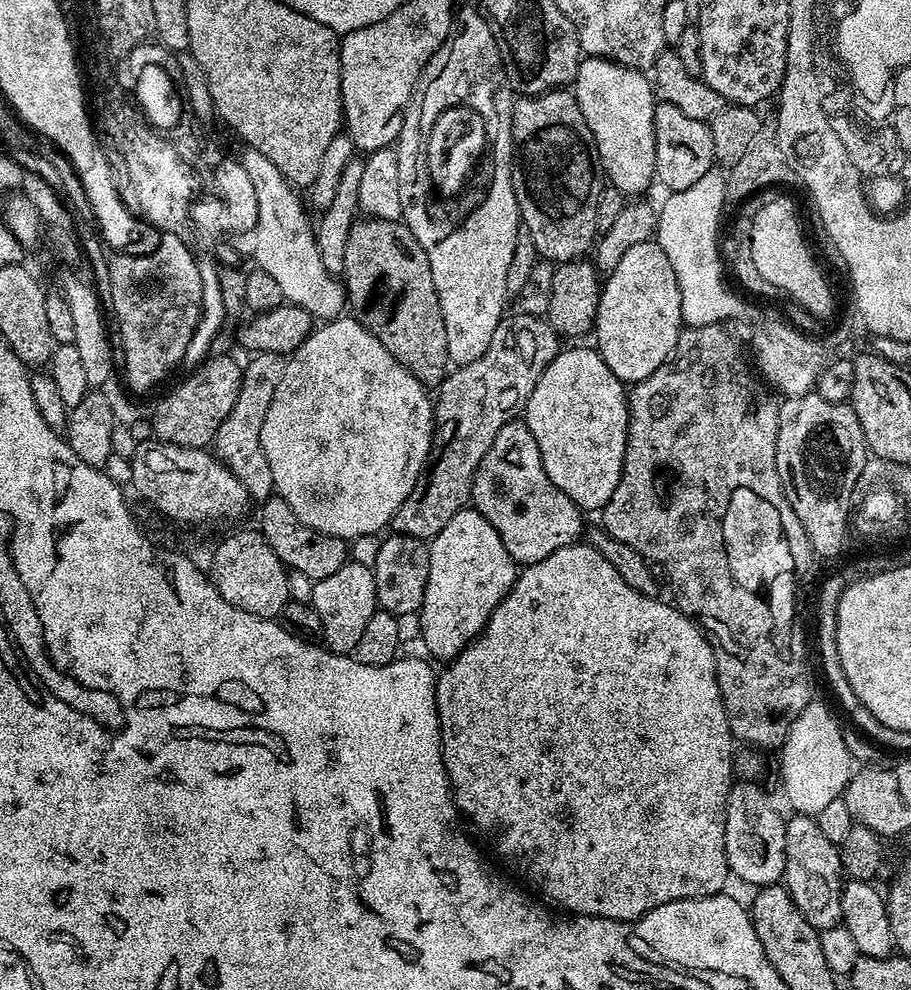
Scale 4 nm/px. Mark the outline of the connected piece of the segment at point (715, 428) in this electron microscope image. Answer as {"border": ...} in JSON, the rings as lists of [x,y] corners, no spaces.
{"border":[[[694,326],[693,328],[684,328],[681,331],[676,348],[672,351],[672,357],[668,359],[665,364],[658,366],[658,370],[654,370],[654,374],[650,374],[650,378],[639,380],[638,383],[631,385],[630,391],[627,393],[628,398],[628,441],[626,442],[626,450],[624,451],[624,461],[622,462],[622,474],[618,478],[618,486],[614,490],[614,494],[610,494],[610,502],[606,502],[606,506],[599,513],[599,523],[602,525],[604,531],[609,532],[614,538],[618,538],[618,542],[626,542],[626,546],[634,546],[634,550],[638,550],[638,554],[642,554],[645,560],[651,562],[653,565],[664,567],[664,572],[668,575],[670,583],[676,587],[677,600],[674,600],[675,607],[680,611],[691,616],[693,620],[697,621],[705,633],[710,634],[711,639],[714,641],[715,647],[719,649],[720,653],[716,662],[716,677],[718,678],[718,686],[722,694],[722,702],[726,710],[726,718],[728,725],[732,731],[733,737],[737,741],[740,740],[744,746],[751,746],[756,750],[765,750],[764,748],[779,749],[781,744],[787,738],[788,728],[791,723],[801,714],[802,710],[806,709],[808,703],[814,700],[812,694],[812,668],[807,664],[804,659],[807,658],[808,652],[804,649],[804,636],[800,632],[796,632],[796,568],[804,568],[808,564],[808,559],[813,559],[814,553],[810,542],[806,538],[806,530],[802,530],[802,522],[798,522],[798,514],[794,514],[794,510],[790,506],[790,502],[784,493],[782,482],[778,478],[778,462],[776,461],[776,447],[778,446],[778,422],[780,421],[780,406],[781,401],[775,400],[771,396],[773,393],[754,375],[753,369],[748,369],[744,365],[744,360],[740,357],[740,352],[736,349],[736,344],[732,341],[733,333],[726,328],[719,328],[718,326]]]}

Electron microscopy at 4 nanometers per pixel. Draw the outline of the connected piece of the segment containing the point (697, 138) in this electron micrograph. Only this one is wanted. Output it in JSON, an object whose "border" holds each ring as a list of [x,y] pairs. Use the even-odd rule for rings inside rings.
{"border":[[[663,102],[657,103],[654,110],[654,154],[656,155],[655,179],[665,184],[668,192],[686,190],[686,186],[694,186],[706,170],[714,166],[714,138],[712,129],[698,118],[690,118],[682,114],[678,106]]]}

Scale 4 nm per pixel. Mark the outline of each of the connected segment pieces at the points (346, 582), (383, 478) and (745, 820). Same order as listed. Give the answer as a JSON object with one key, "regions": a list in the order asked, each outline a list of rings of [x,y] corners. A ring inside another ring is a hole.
{"regions":[[[[346,562],[334,570],[330,578],[315,581],[311,604],[314,610],[318,610],[318,618],[322,618],[323,647],[337,652],[339,656],[355,653],[370,618],[378,610],[376,573],[364,565]]],[[[344,314],[333,318],[319,326],[313,327],[311,334],[298,346],[296,352],[287,357],[282,382],[278,382],[278,390],[274,390],[274,399],[270,402],[270,410],[266,410],[266,422],[262,422],[260,437],[262,438],[262,454],[266,454],[266,462],[270,462],[270,474],[275,495],[280,496],[306,522],[306,526],[314,526],[322,534],[330,534],[342,538],[346,542],[358,539],[362,535],[380,534],[391,525],[394,514],[402,502],[406,502],[406,494],[414,490],[414,482],[418,482],[420,473],[428,463],[428,453],[432,450],[432,433],[434,431],[434,400],[429,389],[410,370],[406,370],[351,315]]],[[[738,780],[732,785],[731,792],[727,800],[727,816],[726,816],[726,856],[729,873],[748,884],[754,885],[754,888],[768,887],[770,884],[779,883],[783,879],[785,870],[785,848],[786,848],[786,830],[787,821],[785,817],[781,817],[777,810],[772,806],[767,794],[758,786],[755,781]]]]}

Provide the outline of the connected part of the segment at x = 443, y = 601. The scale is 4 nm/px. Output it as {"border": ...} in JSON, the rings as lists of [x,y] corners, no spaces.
{"border":[[[465,506],[462,510],[458,510],[458,514],[454,514],[454,518],[450,518],[450,522],[446,522],[446,526],[442,526],[442,530],[437,536],[433,536],[428,544],[428,553],[430,554],[430,574],[426,578],[426,594],[418,613],[420,636],[424,639],[425,646],[428,647],[429,654],[427,653],[427,655],[433,661],[441,660],[441,662],[447,662],[455,658],[467,644],[471,644],[480,635],[480,631],[488,625],[488,619],[491,618],[496,607],[502,603],[506,598],[506,594],[514,586],[518,575],[518,565],[515,560],[510,558],[502,538],[498,538],[498,530],[494,530],[494,526],[490,526],[490,522],[486,522],[486,518],[482,518],[482,514],[478,514],[476,509],[471,506]]]}

